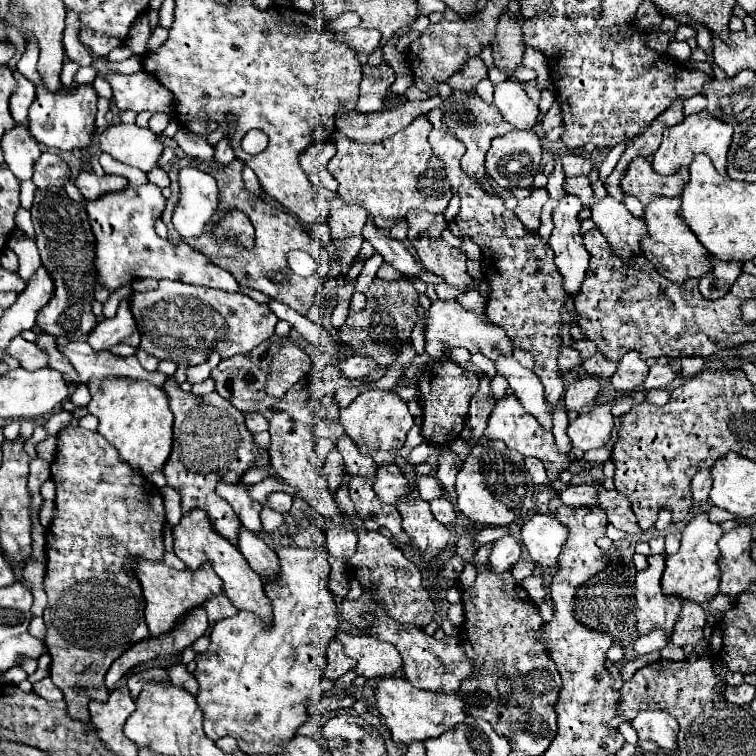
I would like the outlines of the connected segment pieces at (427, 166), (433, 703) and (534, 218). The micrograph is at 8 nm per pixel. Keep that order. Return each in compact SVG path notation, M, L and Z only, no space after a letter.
M418 117L412 121L406 129L392 135L388 141L380 145L360 145L354 141L348 141L342 137L342 133L336 133L336 155L328 163L328 171L338 181L338 195L344 203L358 203L362 205L372 217L374 225L378 229L390 229L394 223L402 221L406 217L406 211L430 211L434 215L442 215L448 207L448 201L452 197L448 177L444 173L442 161L432 153L432 147L428 143L428 133L432 131L432 125L426 117Z
M390 677L380 679L376 689L376 707L380 715L386 719L386 727L392 733L396 743L410 745L414 741L426 741L440 737L442 733L454 729L458 723L464 721L464 701L458 693L444 693L444 691L424 691L412 687L408 681Z
M534 189L528 199L518 201L514 213L524 223L528 233L536 233L538 231L538 227L540 227L540 211L542 211L542 205L546 201L548 201L546 189Z

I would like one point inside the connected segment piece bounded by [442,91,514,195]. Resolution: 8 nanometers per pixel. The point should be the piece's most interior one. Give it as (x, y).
(475, 123)

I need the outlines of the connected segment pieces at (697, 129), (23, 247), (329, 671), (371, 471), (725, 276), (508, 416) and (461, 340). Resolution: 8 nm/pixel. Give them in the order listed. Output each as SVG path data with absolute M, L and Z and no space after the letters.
M698 113L698 115L686 117L680 125L674 125L672 129L664 129L662 145L654 153L652 167L658 175L674 175L680 167L688 167L698 153L704 153L712 159L716 171L720 175L726 175L726 153L730 147L732 131L734 131L732 125L716 121L714 117L708 117L708 113Z
M18 237L18 239L12 239L8 243L8 247L12 251L16 251L18 255L18 261L20 261L20 269L18 273L28 281L32 277L32 273L42 265L40 261L40 253L36 249L36 243L30 239L30 237Z
M330 641L330 645L328 645L328 665L326 665L324 677L328 677L330 681L336 681L346 671L352 671L354 667L356 667L356 661L352 661L352 657L344 655L344 645L340 641Z
M344 435L340 437L340 441L337 441L337 449L340 449L340 453L344 457L346 475L360 475L360 477L370 477L370 479L376 475L374 459L356 451L356 445L352 445L352 441L348 441L348 437L344 437Z
M710 257L710 261L714 269L712 269L712 275L700 279L700 293L706 299L714 301L714 299L724 297L730 291L730 287L742 273L742 263L740 261L716 261L714 257Z
M516 395L502 397L496 403L496 407L494 407L494 411L488 419L488 427L484 431L484 437L488 437L490 441L504 441L508 449L514 449L524 457L540 459L546 467L548 479L552 479L552 481L556 481L560 471L568 469L568 465L570 465L570 459L564 457L564 453L558 451L558 447L554 443L554 435L544 431L544 427L538 425L538 421L534 417L524 417L524 407L520 405L520 401L516 401Z
M432 301L428 311L428 331L426 331L426 353L438 361L446 347L464 347L470 353L482 353L496 363L500 355L512 355L512 341L504 329L490 323L486 315L476 315L464 309L460 303L452 301Z

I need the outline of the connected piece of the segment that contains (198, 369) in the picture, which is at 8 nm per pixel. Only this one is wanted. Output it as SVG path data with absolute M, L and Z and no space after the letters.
M212 353L212 357L208 357L208 361L204 361L202 365L194 365L194 367L188 367L186 369L186 377L188 381L194 385L194 383L200 383L204 379L210 377L210 371L220 363L220 355Z

